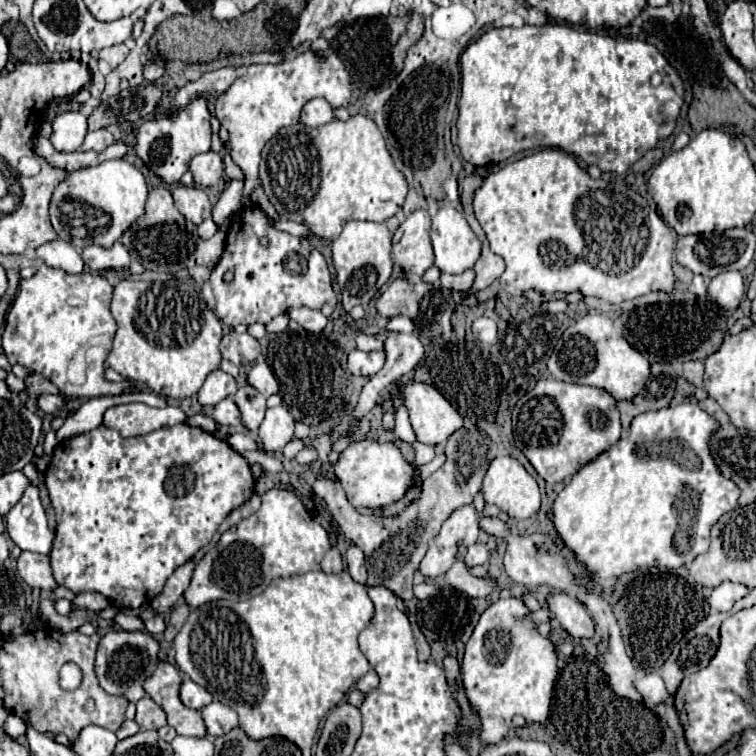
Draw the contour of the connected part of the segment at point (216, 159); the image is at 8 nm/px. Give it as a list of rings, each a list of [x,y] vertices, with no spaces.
[[[208,151],[208,153],[200,153],[192,159],[190,163],[190,171],[194,175],[194,183],[198,187],[212,187],[212,185],[218,185],[222,173],[224,173],[224,163],[222,163],[222,157],[214,151]]]

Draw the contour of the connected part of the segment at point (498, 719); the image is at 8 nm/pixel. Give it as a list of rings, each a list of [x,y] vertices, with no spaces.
[[[504,597],[492,603],[480,617],[478,625],[474,627],[472,637],[466,643],[466,653],[462,659],[462,681],[466,699],[472,707],[472,711],[480,719],[480,743],[482,745],[494,745],[506,739],[510,731],[510,721],[514,715],[522,715],[528,723],[532,721],[546,721],[550,713],[550,701],[552,701],[552,689],[554,681],[558,677],[558,655],[554,649],[554,643],[548,637],[540,637],[536,631],[536,623],[524,621],[524,615],[528,613],[528,607],[516,599],[516,597]]]

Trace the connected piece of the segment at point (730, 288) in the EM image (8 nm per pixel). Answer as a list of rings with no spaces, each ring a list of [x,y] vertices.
[[[724,271],[716,275],[708,287],[708,295],[722,307],[722,309],[736,309],[744,297],[744,281],[738,271]]]

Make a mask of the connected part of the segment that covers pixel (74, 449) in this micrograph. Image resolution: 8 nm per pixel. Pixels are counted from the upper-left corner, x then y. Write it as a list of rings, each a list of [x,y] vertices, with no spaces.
[[[186,423],[174,425],[172,429],[158,429],[148,435],[130,437],[130,439],[124,439],[114,429],[100,425],[98,429],[94,429],[90,433],[82,433],[82,435],[76,435],[76,437],[70,437],[70,439],[58,443],[58,447],[52,453],[52,461],[46,469],[44,479],[46,479],[52,507],[56,511],[56,537],[54,537],[54,545],[50,551],[50,563],[52,563],[58,585],[62,585],[74,593],[86,593],[86,591],[102,593],[112,605],[122,607],[122,609],[140,609],[144,603],[152,601],[164,589],[164,585],[166,585],[168,577],[174,573],[174,569],[184,565],[188,559],[192,559],[200,547],[208,545],[212,541],[218,525],[224,521],[224,517],[230,511],[244,505],[244,501],[248,501],[252,497],[254,485],[256,485],[250,465],[238,451],[234,451],[228,445],[228,441],[222,441],[222,439],[210,435],[208,431],[186,425]]]

